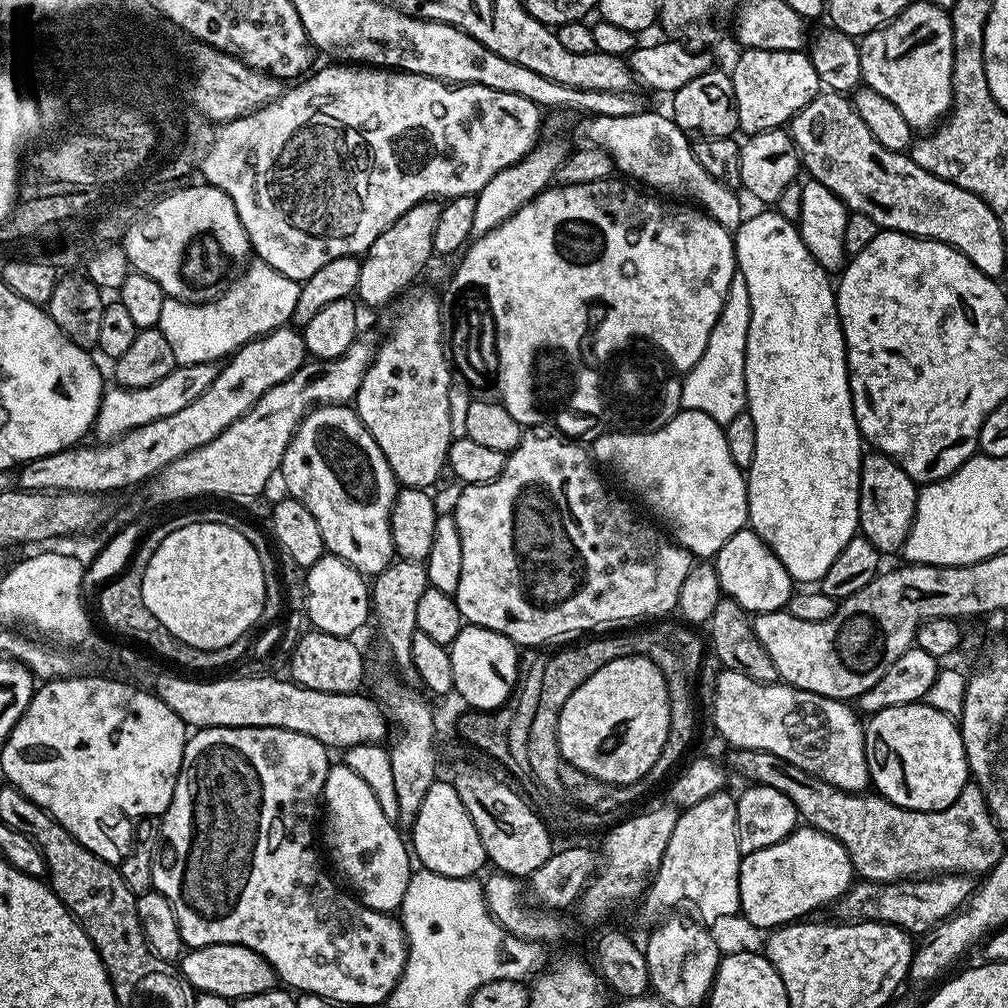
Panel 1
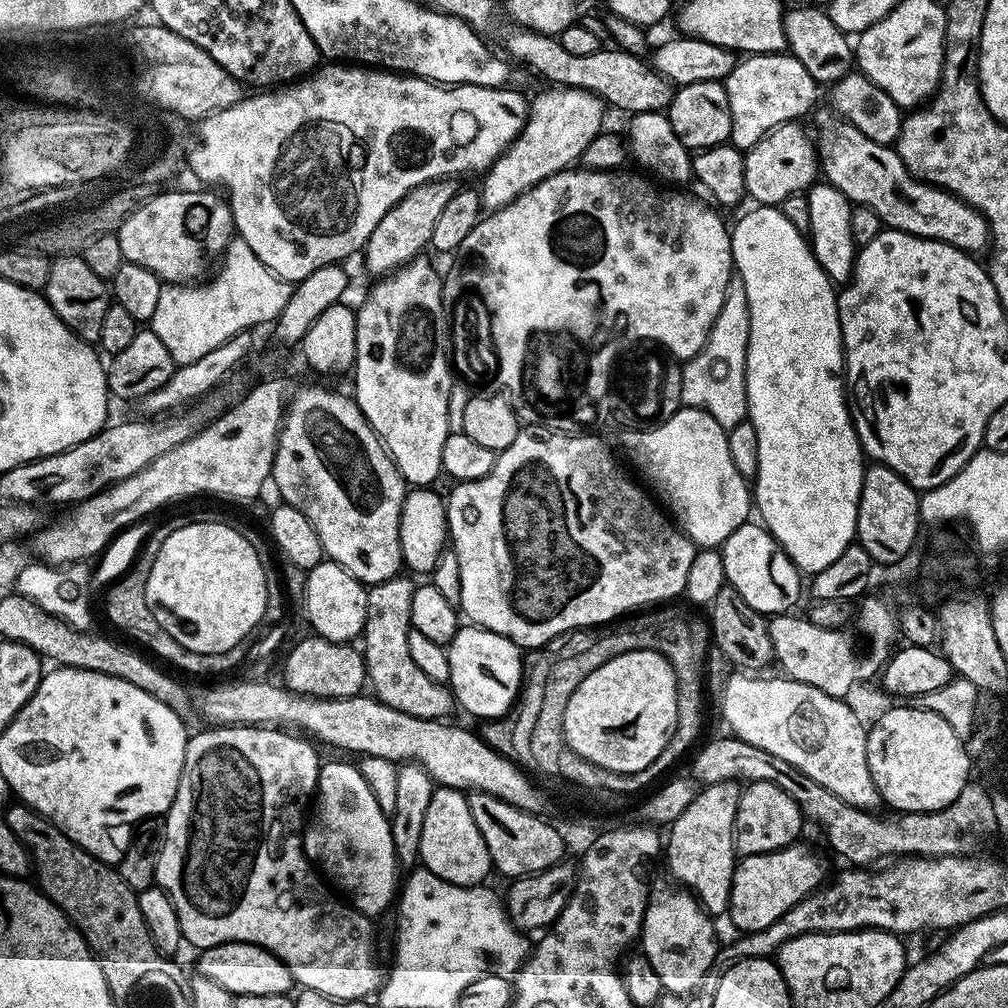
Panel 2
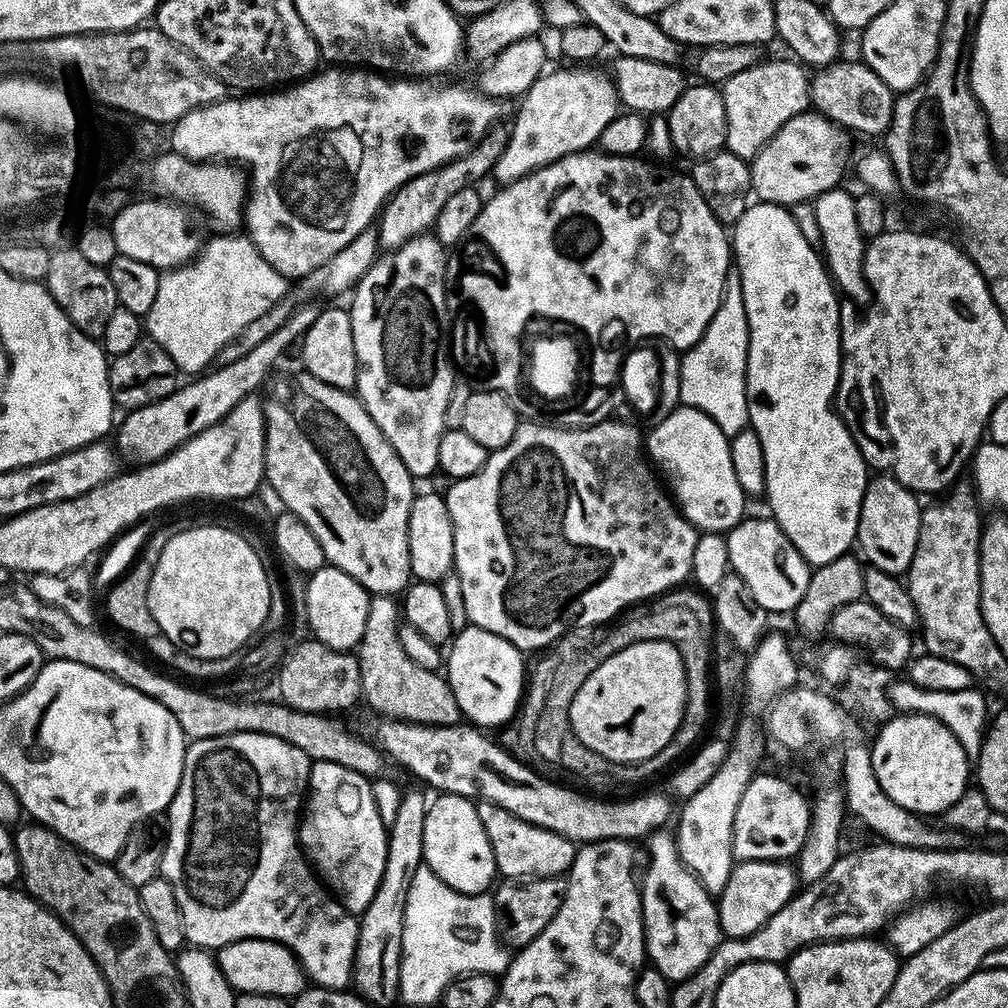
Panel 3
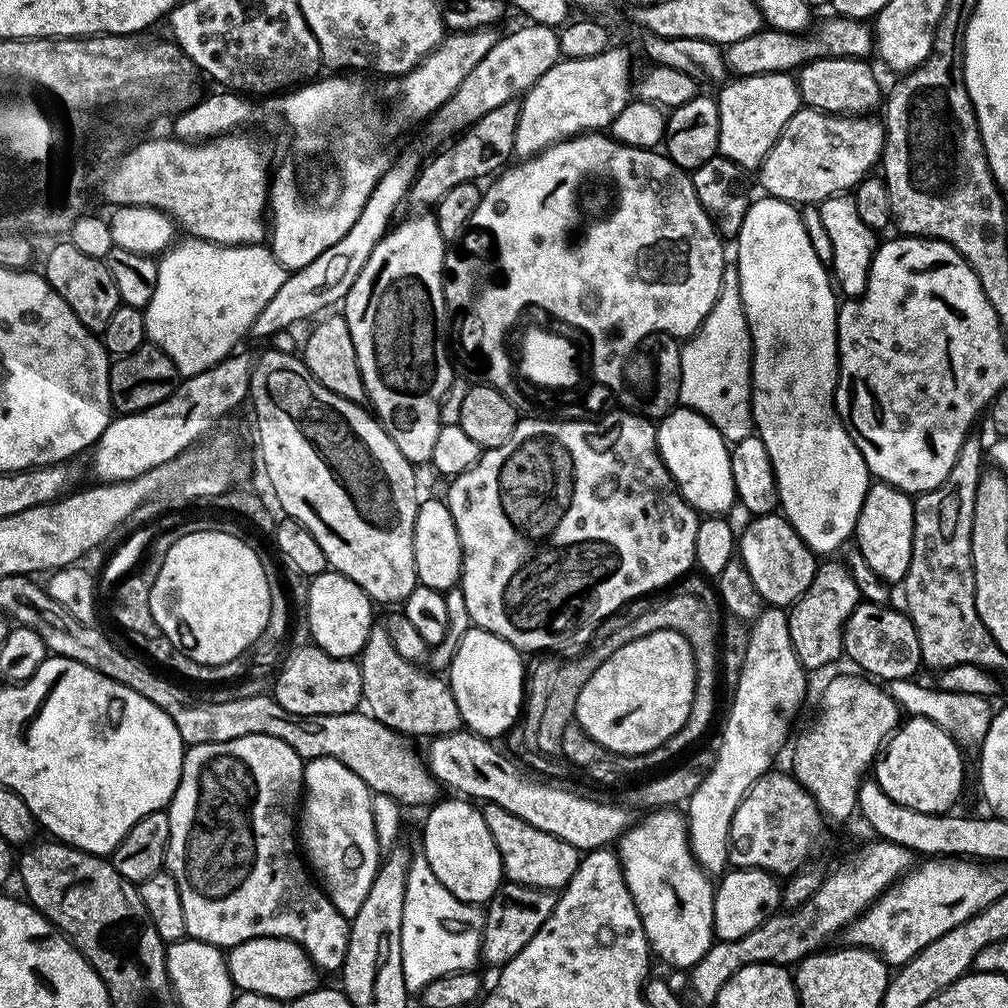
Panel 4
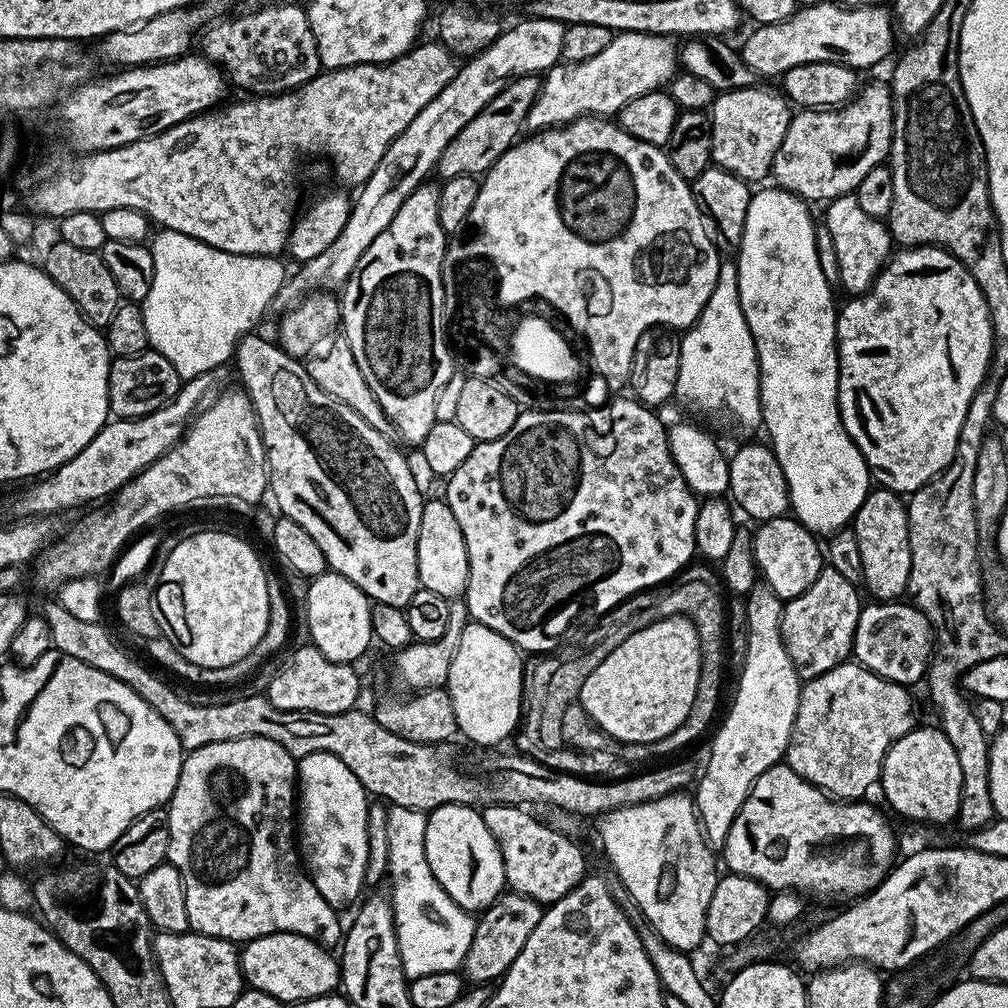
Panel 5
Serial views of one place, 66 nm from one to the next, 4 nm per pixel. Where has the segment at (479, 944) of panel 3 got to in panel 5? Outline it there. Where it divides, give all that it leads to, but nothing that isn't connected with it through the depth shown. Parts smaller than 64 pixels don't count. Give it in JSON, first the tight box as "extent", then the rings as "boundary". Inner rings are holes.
{"extent":[386,804,476,981],"boundary":[[[397,804],[388,808],[386,828],[390,833],[390,862],[387,879],[390,884],[392,880],[390,899],[396,923],[396,941],[409,981],[422,978],[422,974],[457,971],[464,963],[466,950],[470,950],[476,929],[473,913],[458,906],[458,902],[442,890],[430,870],[430,862],[424,859],[427,825],[425,813]]]}

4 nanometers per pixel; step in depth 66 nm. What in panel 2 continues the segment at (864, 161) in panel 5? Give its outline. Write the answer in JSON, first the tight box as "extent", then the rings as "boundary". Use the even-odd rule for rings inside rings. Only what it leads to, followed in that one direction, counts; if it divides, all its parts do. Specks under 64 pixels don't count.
{"extent":[744,122,818,206],"boundary":[[[793,122],[778,126],[766,138],[762,138],[753,148],[744,152],[744,165],[746,166],[746,193],[756,199],[760,206],[778,206],[786,198],[799,196],[805,190],[812,187],[818,180],[818,157],[813,137],[806,131],[803,123]]]}

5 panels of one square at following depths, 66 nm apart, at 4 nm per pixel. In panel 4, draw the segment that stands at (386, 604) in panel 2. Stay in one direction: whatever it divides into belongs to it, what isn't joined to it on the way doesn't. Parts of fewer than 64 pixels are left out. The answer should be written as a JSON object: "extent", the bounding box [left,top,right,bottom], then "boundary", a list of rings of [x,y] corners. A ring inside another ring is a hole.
{"extent":[358,627,464,738],"boundary":[[[373,627],[371,634],[366,638],[364,648],[358,657],[360,673],[362,674],[362,701],[368,715],[372,716],[382,726],[399,732],[405,738],[412,736],[445,736],[448,732],[458,732],[464,728],[464,719],[458,710],[458,702],[454,702],[452,686],[443,675],[423,672],[419,663],[402,658],[398,650],[394,650],[394,642],[390,642],[390,634],[383,627]]]}

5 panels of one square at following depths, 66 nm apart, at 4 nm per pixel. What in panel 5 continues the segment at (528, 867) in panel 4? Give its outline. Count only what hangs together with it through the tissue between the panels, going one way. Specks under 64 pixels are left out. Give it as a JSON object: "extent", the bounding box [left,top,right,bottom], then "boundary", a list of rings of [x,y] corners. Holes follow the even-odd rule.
{"extent":[482,802,584,906],"boundary":[[[493,802],[483,809],[482,815],[500,848],[507,887],[547,906],[570,894],[584,879],[584,852],[571,835],[556,831],[551,823],[539,824],[528,812],[531,811],[520,806]]]}

